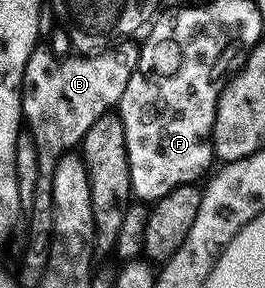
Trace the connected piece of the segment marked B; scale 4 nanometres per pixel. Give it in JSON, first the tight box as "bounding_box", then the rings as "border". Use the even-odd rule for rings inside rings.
{"bounding_box":[23,41,139,269],"border":[[[123,41],[117,49],[104,49],[75,59],[54,59],[49,52],[36,49],[25,65],[23,78],[23,117],[26,130],[36,145],[37,169],[35,196],[29,210],[31,216],[31,240],[27,251],[36,269],[42,268],[49,246],[53,209],[53,173],[62,155],[82,144],[89,125],[97,117],[118,108],[121,93],[129,85],[129,77],[139,69],[139,47],[131,41]]]}

